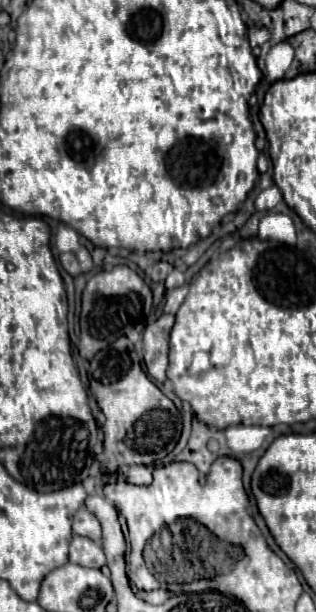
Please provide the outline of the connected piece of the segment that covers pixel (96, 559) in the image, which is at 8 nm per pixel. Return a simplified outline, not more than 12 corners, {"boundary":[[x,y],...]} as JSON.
{"boundary":[[74,535],[70,561],[102,567],[104,551],[92,539]]}

